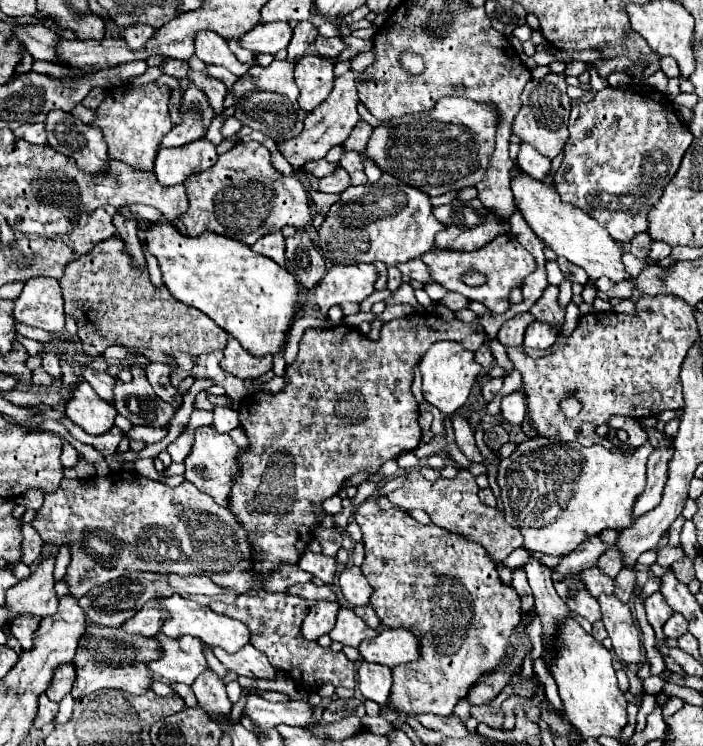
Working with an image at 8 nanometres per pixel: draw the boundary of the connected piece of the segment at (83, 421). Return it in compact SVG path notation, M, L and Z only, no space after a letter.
M85 380L73 390L73 396L65 408L67 408L65 410L67 418L93 436L101 436L109 432L117 416L115 406L109 402L103 402L103 398L99 398L91 390L91 386L87 386Z

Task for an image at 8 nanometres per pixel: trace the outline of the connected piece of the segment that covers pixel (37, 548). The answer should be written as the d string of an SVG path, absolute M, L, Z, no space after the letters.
M19 520L19 528L21 528L21 534L23 534L23 542L21 542L23 564L33 566L33 564L37 564L39 558L41 558L41 546L43 546L43 540L41 540L41 536L33 530L31 524Z

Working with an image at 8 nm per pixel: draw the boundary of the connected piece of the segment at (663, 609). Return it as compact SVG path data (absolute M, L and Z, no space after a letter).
M659 592L651 594L651 596L645 600L645 610L647 610L647 620L649 620L649 624L651 624L653 630L655 630L656 649L659 650L660 642L666 639L665 634L663 634L663 624L665 624L665 620L673 614L673 610L671 610L671 606L667 604L667 600L663 598L663 594L659 594Z

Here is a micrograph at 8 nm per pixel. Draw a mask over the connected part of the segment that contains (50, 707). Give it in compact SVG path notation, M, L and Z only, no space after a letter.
M41 694L41 698L39 698L39 712L35 716L35 726L43 728L47 722L51 722L57 716L57 710L59 710L59 704L49 700L47 694Z

